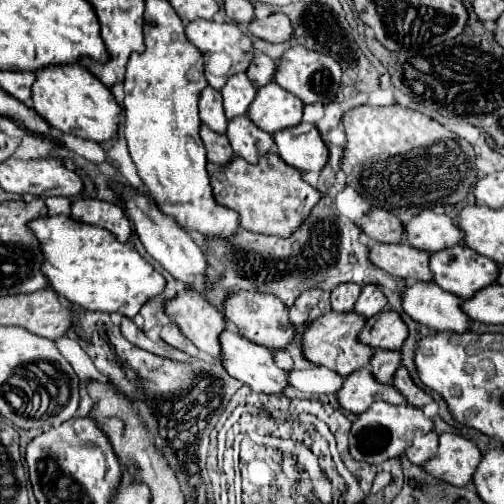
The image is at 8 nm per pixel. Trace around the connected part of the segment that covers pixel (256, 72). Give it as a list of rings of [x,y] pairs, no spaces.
[[[256,55],[252,67],[248,67],[246,75],[248,75],[248,79],[252,79],[252,83],[256,83],[256,87],[264,87],[266,83],[274,81],[276,63],[272,59],[268,59],[266,55]]]

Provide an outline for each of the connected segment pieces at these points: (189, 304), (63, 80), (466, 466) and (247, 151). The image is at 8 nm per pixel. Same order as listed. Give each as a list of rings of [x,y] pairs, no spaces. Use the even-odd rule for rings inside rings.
[[[180,289],[178,295],[166,305],[166,313],[176,321],[180,331],[204,353],[218,359],[222,357],[220,333],[226,329],[224,317],[196,291]]]
[[[82,65],[56,67],[56,71],[40,71],[32,85],[34,109],[60,133],[76,135],[96,143],[110,141],[118,135],[122,107],[116,103],[114,93],[98,77],[86,71]]]
[[[442,433],[438,453],[424,469],[436,479],[444,479],[446,483],[466,487],[472,483],[472,475],[476,473],[476,465],[482,459],[482,449],[466,437],[456,433]]]
[[[248,117],[228,121],[226,137],[234,149],[234,153],[248,163],[256,163],[262,155],[274,149],[274,139],[270,133],[256,127]]]

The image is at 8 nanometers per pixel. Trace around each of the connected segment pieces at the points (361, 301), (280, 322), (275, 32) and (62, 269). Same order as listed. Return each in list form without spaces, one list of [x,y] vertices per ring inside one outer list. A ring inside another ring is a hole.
[[[368,283],[368,285],[362,287],[362,293],[360,293],[358,301],[356,301],[354,311],[360,313],[360,315],[364,315],[364,317],[372,317],[372,315],[376,315],[380,309],[384,309],[386,303],[388,303],[388,301],[386,301],[384,293],[380,291],[380,287],[374,285],[374,283]]]
[[[240,291],[240,293],[230,295],[228,303],[226,303],[226,319],[238,327],[238,333],[242,337],[246,337],[258,345],[264,345],[272,351],[286,349],[296,337],[296,325],[290,321],[288,307],[270,293],[260,295],[260,293]]]
[[[274,13],[266,19],[254,19],[248,29],[252,35],[268,43],[284,43],[292,39],[292,23],[284,13]]]
[[[48,215],[34,219],[30,229],[44,251],[44,275],[50,279],[52,289],[86,311],[116,311],[134,317],[146,301],[160,295],[166,287],[166,279],[130,243],[120,243],[102,227],[74,221],[66,215]]]

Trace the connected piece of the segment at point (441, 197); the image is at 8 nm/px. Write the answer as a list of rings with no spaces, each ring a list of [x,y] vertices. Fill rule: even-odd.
[[[398,103],[386,107],[360,105],[356,109],[350,109],[342,117],[342,123],[348,137],[344,167],[348,167],[352,179],[356,179],[348,181],[348,185],[354,187],[372,207],[378,207],[358,221],[360,229],[378,241],[374,247],[370,247],[372,263],[382,267],[392,277],[432,281],[430,253],[405,245],[383,243],[406,243],[404,223],[392,213],[400,213],[400,217],[412,217],[418,215],[418,211],[436,205],[454,205],[466,199],[468,191],[478,181],[476,153],[472,145],[456,137],[444,125],[440,125],[440,133],[436,137],[436,121],[432,117],[426,117],[420,111],[402,107]]]

